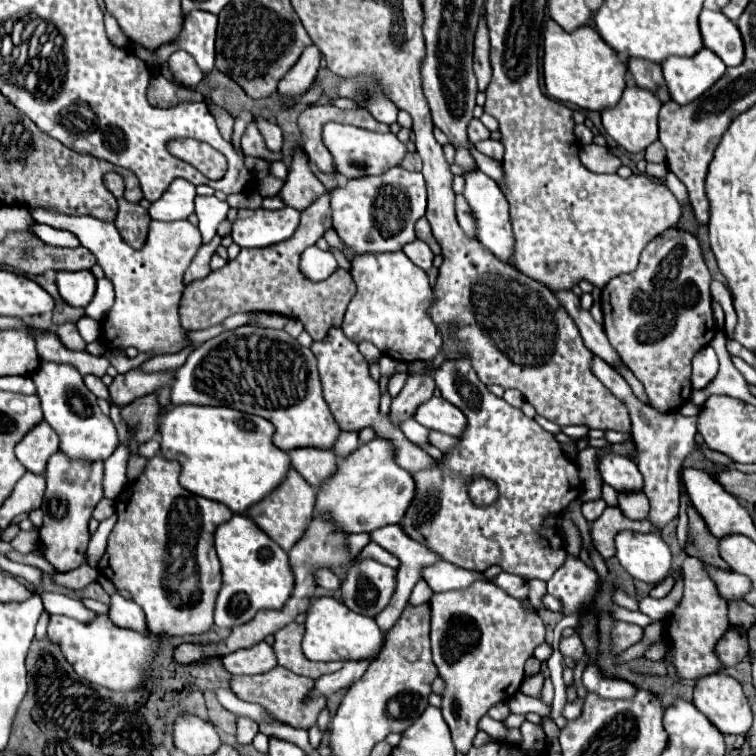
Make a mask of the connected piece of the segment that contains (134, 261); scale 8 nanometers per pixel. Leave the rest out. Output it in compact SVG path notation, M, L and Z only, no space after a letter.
M29 208L29 212L33 214L33 218L39 224L49 224L53 228L59 230L69 230L73 232L81 246L85 246L87 250L93 252L93 256L97 258L97 264L103 269L105 276L113 282L115 286L115 304L109 310L109 314L103 320L103 344L105 348L129 348L135 346L139 352L149 352L155 350L157 354L171 354L181 350L183 346L187 346L189 342L185 340L185 332L179 324L179 314L177 314L177 306L179 306L179 298L183 292L183 272L189 268L191 260L195 258L197 250L201 248L203 240L201 240L201 232L197 226L193 226L189 220L181 220L181 222L151 222L149 226L149 238L145 242L145 246L141 250L133 250L129 244L125 244L115 228L113 222L103 222L91 216L65 216L61 212L55 210L43 210L43 208Z

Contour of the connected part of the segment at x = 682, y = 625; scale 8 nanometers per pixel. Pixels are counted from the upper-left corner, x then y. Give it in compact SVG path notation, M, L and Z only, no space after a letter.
M687 558L683 562L683 574L685 594L675 612L665 620L665 634L669 634L669 640L673 644L673 666L677 674L687 680L697 680L721 668L721 662L713 654L713 648L729 626L727 602L719 596L713 580L709 580L707 570L697 558Z

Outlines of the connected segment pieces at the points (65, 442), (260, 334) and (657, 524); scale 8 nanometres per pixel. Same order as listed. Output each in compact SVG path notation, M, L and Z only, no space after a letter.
M41 362L41 366L31 374L31 380L35 382L45 422L59 434L59 448L69 458L107 460L113 454L113 450L119 446L115 424L101 412L101 408L97 406L97 396L85 386L83 376L75 366Z
M241 326L235 330L225 330L219 336L197 346L189 354L187 362L175 372L175 378L171 384L171 404L161 410L161 416L165 416L165 412L171 406L179 406L179 404L227 406L227 408L235 408L247 414L263 416L275 424L277 432L273 436L273 442L285 452L293 448L307 448L307 446L333 448L337 436L341 434L323 398L321 378L317 372L317 358L313 356L311 348L301 346L297 338L291 338L285 330Z
M597 356L593 358L593 374L621 400L625 402L627 410L629 410L629 416L631 416L631 436L637 444L637 468L641 470L643 474L643 480L645 480L645 486L643 486L643 492L645 496L649 498L651 502L651 514L649 514L649 522L653 524L653 530L655 532L661 532L673 518L677 518L677 512L679 512L679 490L677 484L679 484L679 470L681 470L681 464L683 460L695 452L695 450L701 450L703 456L717 464L717 466L731 466L733 462L727 458L727 456L721 456L721 452L713 452L705 446L697 446L695 442L695 424L693 422L687 422L685 420L697 420L697 414L695 416L683 416L679 412L671 412L671 414L661 414L661 412L655 412L653 408L649 408L647 404L643 404L631 390L631 386L625 382L625 378L615 370L615 368L609 368L609 364L605 364L603 360L597 360Z

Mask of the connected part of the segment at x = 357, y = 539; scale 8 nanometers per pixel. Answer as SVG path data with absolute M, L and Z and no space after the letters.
M363 532L363 534L351 534L347 542L349 542L349 548L351 548L351 556L355 558L357 550L361 550L363 544L369 544L369 534L367 532Z

